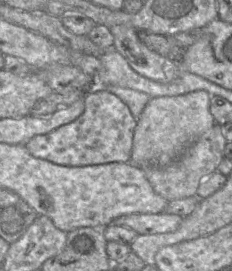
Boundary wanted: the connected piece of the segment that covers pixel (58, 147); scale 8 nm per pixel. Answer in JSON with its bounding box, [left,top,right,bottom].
[24,88,137,166]

